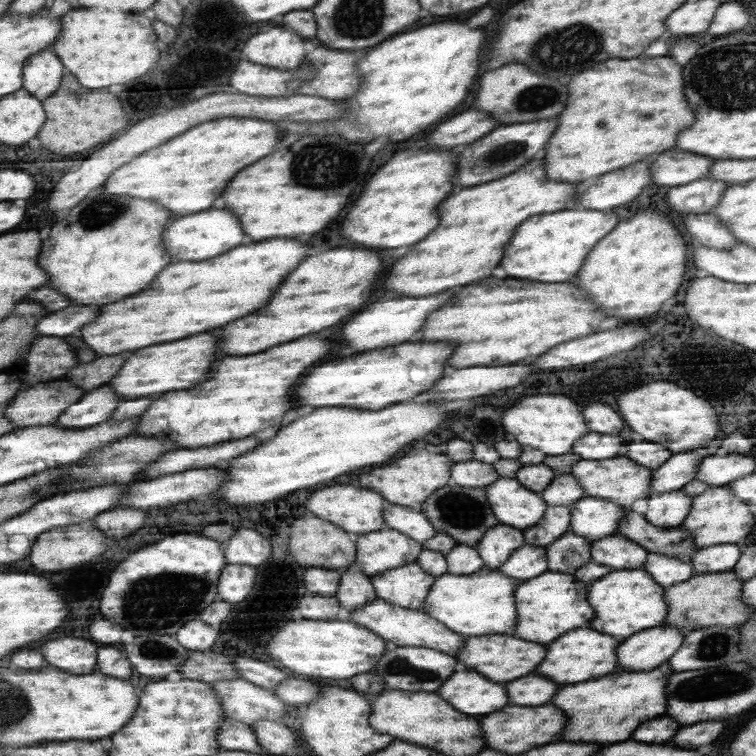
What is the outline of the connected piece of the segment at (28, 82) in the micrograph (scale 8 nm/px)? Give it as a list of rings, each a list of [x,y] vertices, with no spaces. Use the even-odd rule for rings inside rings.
[[[46,48],[35,55],[32,55],[24,68],[24,89],[34,96],[38,96],[38,100],[44,100],[46,96],[50,96],[62,78],[62,62],[60,58]]]

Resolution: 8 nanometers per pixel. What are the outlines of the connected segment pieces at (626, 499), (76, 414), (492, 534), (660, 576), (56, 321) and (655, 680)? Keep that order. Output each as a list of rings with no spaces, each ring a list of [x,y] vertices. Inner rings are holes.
[[[608,458],[608,460],[580,460],[572,466],[572,476],[580,482],[586,496],[612,500],[618,506],[629,509],[636,500],[649,498],[653,486],[653,474],[649,468],[632,462],[628,458]]]
[[[104,386],[87,391],[83,396],[84,398],[71,404],[67,411],[58,417],[58,421],[55,422],[56,426],[68,428],[68,430],[82,430],[82,428],[98,426],[110,420],[108,416],[114,412],[114,408],[118,407],[118,402],[120,402],[116,394],[112,394],[110,388],[104,388]]]
[[[498,524],[490,532],[486,532],[486,536],[476,546],[480,558],[484,560],[484,568],[490,568],[490,570],[498,568],[510,556],[510,548],[514,552],[520,544],[524,544],[522,534],[525,531],[520,532],[520,530],[514,527],[510,528],[505,524]]]
[[[648,553],[643,569],[650,572],[650,576],[654,576],[654,580],[658,580],[658,584],[662,584],[664,588],[686,582],[696,574],[689,561],[656,553]]]
[[[68,306],[54,314],[48,314],[46,318],[38,320],[38,334],[42,336],[70,336],[78,332],[84,324],[92,322],[96,318],[98,310],[90,306]]]
[[[664,663],[648,672],[620,672],[610,674],[600,680],[590,680],[586,684],[570,684],[560,688],[552,704],[566,712],[566,728],[562,730],[564,742],[594,742],[594,744],[614,744],[624,742],[632,732],[646,720],[660,716],[666,710],[666,683],[674,670]]]

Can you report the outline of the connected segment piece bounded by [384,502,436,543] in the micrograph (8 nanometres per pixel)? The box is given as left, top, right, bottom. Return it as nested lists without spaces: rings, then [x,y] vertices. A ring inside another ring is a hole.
[[[384,502],[384,522],[390,528],[394,528],[420,543],[426,542],[428,538],[432,538],[436,534],[432,523],[421,510],[412,512],[410,508],[390,504],[390,502]]]

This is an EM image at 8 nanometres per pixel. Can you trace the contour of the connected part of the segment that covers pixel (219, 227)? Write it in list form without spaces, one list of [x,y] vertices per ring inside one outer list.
[[[206,210],[200,214],[189,214],[186,216],[175,217],[172,223],[166,225],[165,234],[162,235],[164,248],[170,254],[174,262],[188,260],[188,262],[202,262],[210,260],[214,256],[220,256],[228,252],[230,248],[236,248],[240,244],[248,244],[250,238],[246,238],[238,218],[228,212],[228,210]]]

